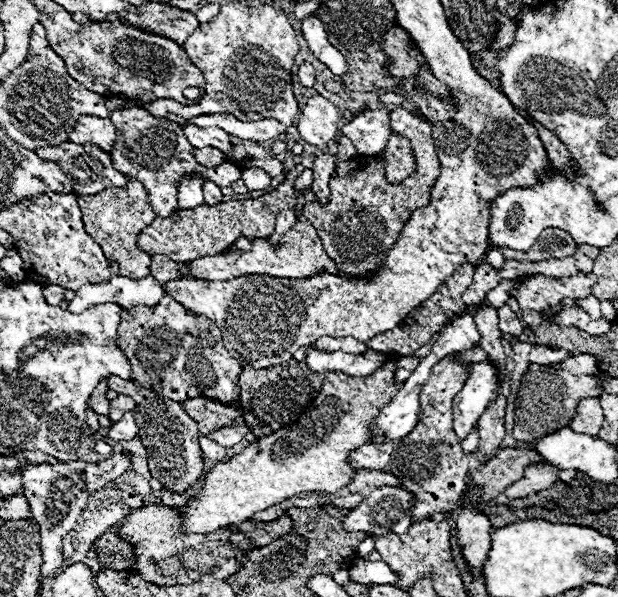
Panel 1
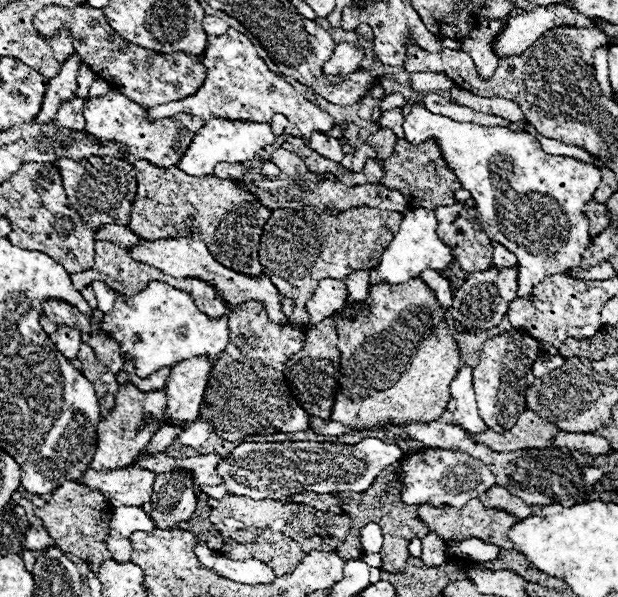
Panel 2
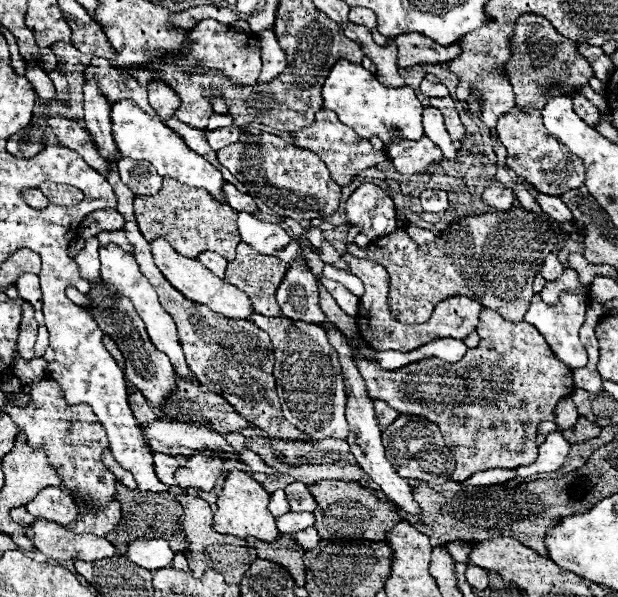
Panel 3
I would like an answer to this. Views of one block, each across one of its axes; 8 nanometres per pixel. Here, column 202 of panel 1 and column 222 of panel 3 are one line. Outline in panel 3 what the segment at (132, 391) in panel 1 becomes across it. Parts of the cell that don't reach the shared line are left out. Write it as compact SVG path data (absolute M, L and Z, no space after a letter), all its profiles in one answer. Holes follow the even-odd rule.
M196 452L196 456L188 458L186 466L176 472L180 490L188 492L190 488L198 488L204 492L214 492L216 480L222 476L222 464L224 458L214 458L208 452Z

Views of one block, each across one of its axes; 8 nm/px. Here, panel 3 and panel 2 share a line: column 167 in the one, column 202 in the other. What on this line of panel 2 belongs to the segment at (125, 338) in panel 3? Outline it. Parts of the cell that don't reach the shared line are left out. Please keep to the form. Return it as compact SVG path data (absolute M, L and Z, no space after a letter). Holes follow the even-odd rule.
M194 356L178 362L164 386L168 392L166 420L168 422L192 422L200 414L204 388L208 386L210 370L216 358Z

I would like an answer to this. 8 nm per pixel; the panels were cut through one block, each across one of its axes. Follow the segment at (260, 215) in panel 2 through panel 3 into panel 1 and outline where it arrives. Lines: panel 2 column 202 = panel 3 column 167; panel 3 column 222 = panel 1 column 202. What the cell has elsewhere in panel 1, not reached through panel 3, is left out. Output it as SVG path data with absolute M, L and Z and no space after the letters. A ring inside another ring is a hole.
M296 164L288 170L286 180L272 192L256 198L256 200L232 200L232 202L220 202L216 206L202 204L196 210L176 210L170 218L154 218L154 222L144 228L138 236L138 248L150 256L164 254L174 262L188 262L196 260L200 256L214 256L228 248L238 236L254 236L254 238L266 238L274 234L276 228L276 216L282 210L294 210L298 200L294 196L294 180L300 176L302 166Z

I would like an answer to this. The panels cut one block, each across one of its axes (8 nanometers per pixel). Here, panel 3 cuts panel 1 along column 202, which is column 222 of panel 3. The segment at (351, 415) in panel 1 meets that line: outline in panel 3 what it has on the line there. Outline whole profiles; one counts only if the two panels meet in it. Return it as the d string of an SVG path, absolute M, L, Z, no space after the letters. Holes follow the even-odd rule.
M242 470L228 472L222 488L218 490L218 500L216 500L216 510L214 510L214 530L220 534L230 534L238 538L252 536L264 542L274 542L280 534L276 530L274 516L266 510L268 502L270 502L270 494L250 474Z

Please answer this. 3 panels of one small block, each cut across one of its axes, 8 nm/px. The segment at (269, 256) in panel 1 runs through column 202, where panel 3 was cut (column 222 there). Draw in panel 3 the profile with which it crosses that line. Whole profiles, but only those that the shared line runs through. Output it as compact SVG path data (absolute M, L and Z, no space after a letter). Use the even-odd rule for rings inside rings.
M202 252L200 256L198 256L198 260L210 270L210 272L214 272L218 278L224 278L224 272L226 272L226 258L222 258L220 254L216 254L216 252Z

